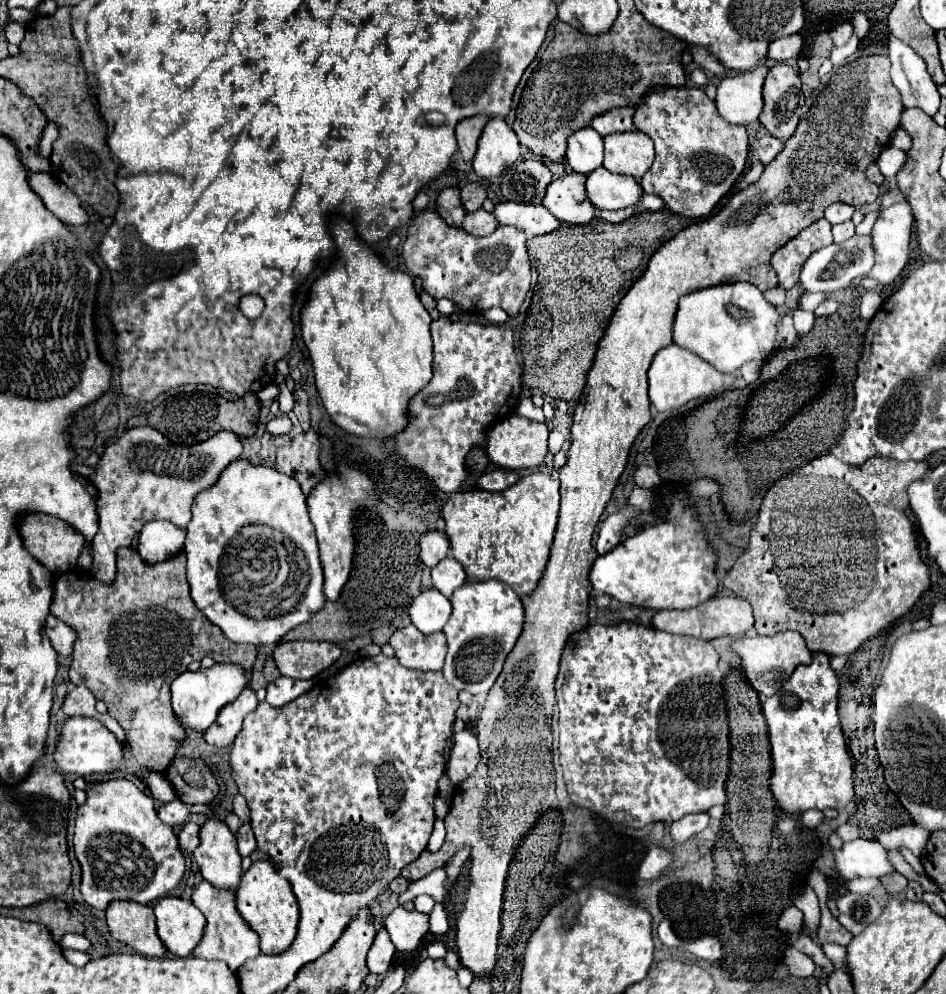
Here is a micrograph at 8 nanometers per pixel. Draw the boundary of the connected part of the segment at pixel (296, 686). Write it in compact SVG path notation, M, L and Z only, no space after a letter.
M278 678L276 682L268 684L268 694L266 702L272 706L284 706L292 700L296 700L300 694L308 692L312 688L312 680L294 680L294 678Z

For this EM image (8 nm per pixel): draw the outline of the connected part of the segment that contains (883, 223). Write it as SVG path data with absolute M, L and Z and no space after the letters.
M906 200L896 202L896 204L880 210L880 214L876 218L876 224L872 228L872 248L874 248L874 254L876 254L876 264L870 270L870 274L868 274L878 284L882 284L882 286L892 284L898 278L898 274L902 272L902 268L906 266L908 254L910 254L908 246L910 246L912 224L914 224L914 216L912 216L910 204Z

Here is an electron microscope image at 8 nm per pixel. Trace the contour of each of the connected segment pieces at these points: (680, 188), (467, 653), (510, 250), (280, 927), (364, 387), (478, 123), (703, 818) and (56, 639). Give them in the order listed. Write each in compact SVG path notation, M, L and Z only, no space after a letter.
M682 86L682 88L660 88L648 94L636 108L634 126L648 134L656 146L656 158L650 170L642 176L640 184L646 194L660 196L668 210L688 216L702 218L712 212L718 200L734 186L738 176L744 172L748 156L748 134L744 126L728 124L720 118L714 102L704 94L702 88Z
M468 580L450 596L450 602L452 616L444 626L444 634L448 638L448 654L442 670L444 678L456 690L486 694L496 682L506 656L510 654L522 632L524 624L522 602L516 596L516 592L500 580L486 582Z
M424 210L408 226L408 238L404 242L402 256L404 256L404 264L406 264L408 272L422 280L424 290L432 298L454 300L464 312L466 310L482 312L492 306L498 306L498 308L506 310L508 316L516 316L526 298L526 292L530 288L530 260L526 254L526 234L514 226L498 226L494 234L476 238L476 236L464 232L462 228L448 226L436 210Z
M258 860L244 872L236 890L236 908L248 926L260 936L262 954L282 954L296 938L298 906L286 878L282 878L270 860Z
M336 222L336 226L332 226L332 238L336 238L338 260L314 282L310 300L300 314L302 338L312 356L316 388L334 424L344 432L362 438L392 440L392 436L408 426L410 400L432 378L432 318L420 302L412 278L404 272L390 270L358 240L354 226L348 226L348 222Z
M472 116L466 120L460 120L456 126L456 138L458 138L458 150L466 162L470 162L476 154L478 138L488 124L490 116Z
M696 812L696 814L688 814L680 820L676 820L672 826L670 826L670 832L672 832L672 838L674 842L686 842L690 836L702 832L710 822L710 814L708 812Z
M48 616L48 620L46 620L46 634L50 636L52 646L54 646L54 650L60 656L64 656L64 658L72 656L72 646L74 646L76 636L74 636L74 630L70 626L64 626L64 622Z

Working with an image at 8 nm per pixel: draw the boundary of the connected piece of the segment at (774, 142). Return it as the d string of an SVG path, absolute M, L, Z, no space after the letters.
M766 134L766 136L762 136L762 138L758 140L756 156L758 156L758 160L760 160L762 164L770 164L770 162L778 156L778 152L782 150L782 146L784 146L784 142L782 142L780 138L772 138L770 134Z

